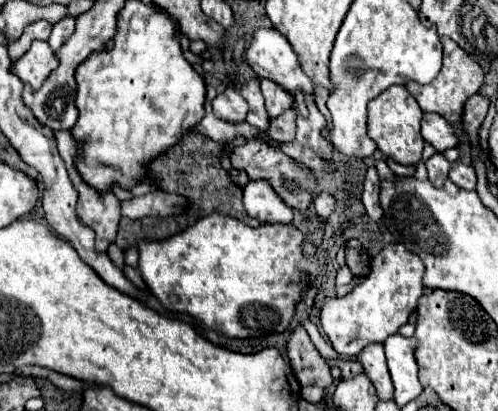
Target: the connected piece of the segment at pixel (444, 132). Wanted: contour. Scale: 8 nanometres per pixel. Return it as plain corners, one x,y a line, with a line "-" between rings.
423,113
421,135
437,151
445,151
459,145
459,139
455,139
455,129
435,113

